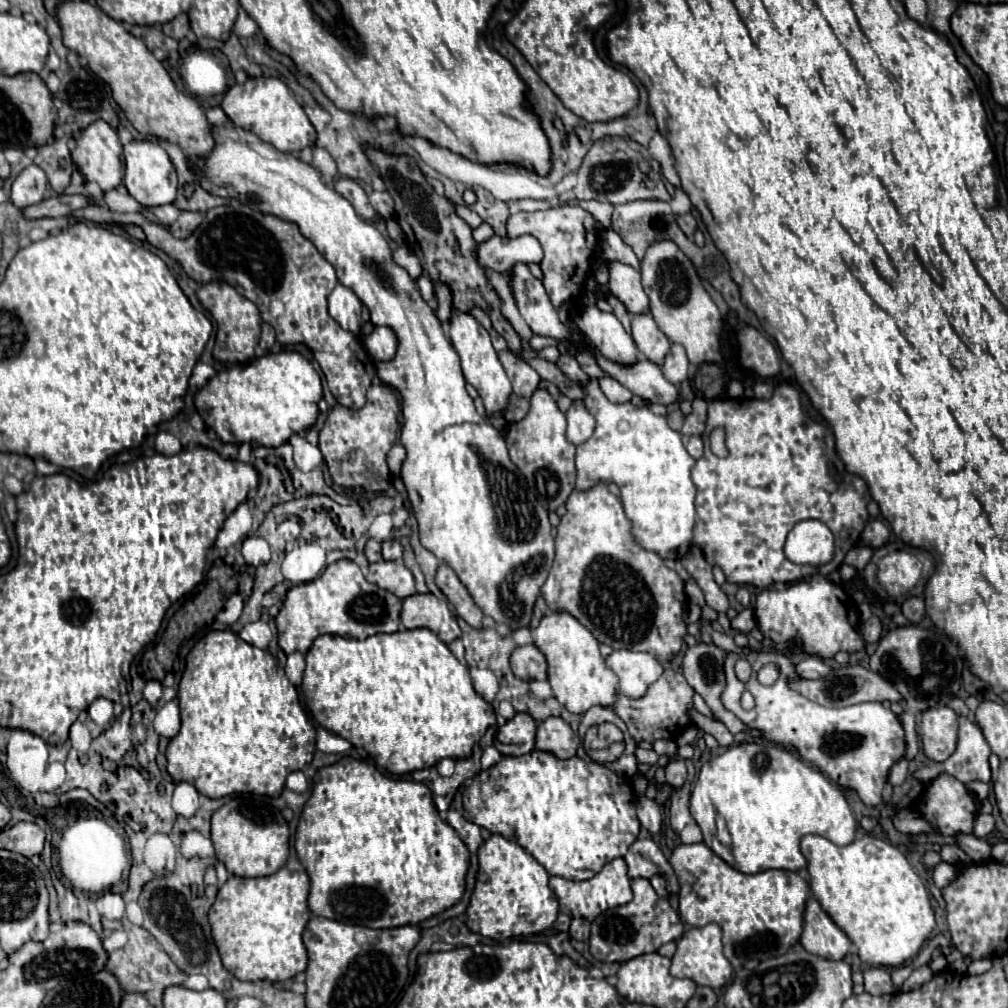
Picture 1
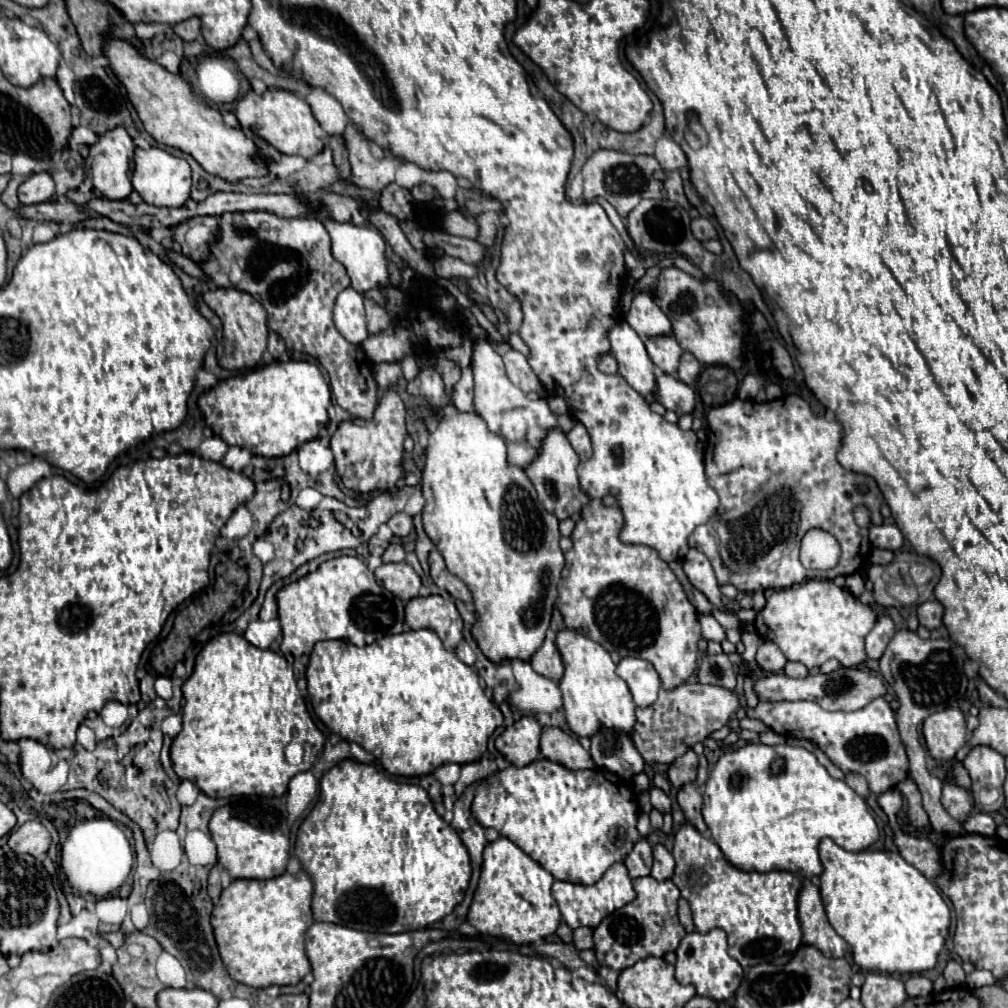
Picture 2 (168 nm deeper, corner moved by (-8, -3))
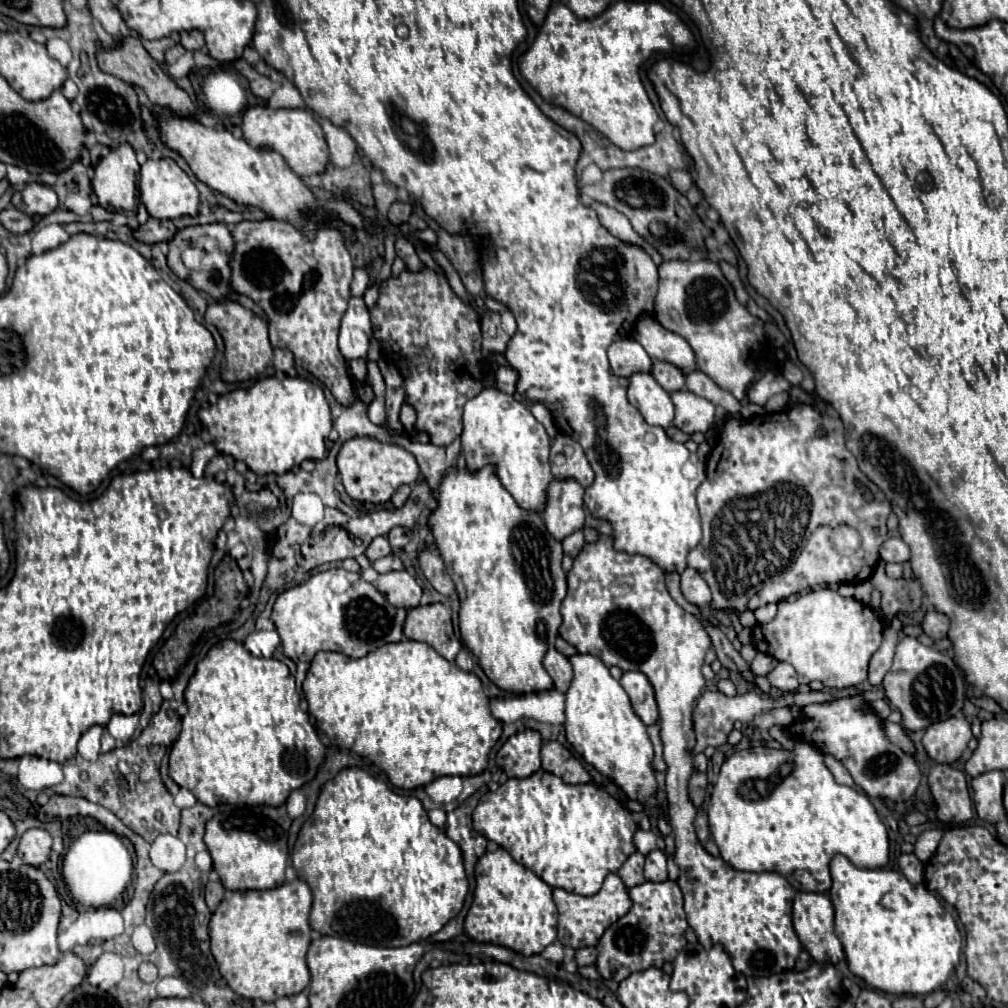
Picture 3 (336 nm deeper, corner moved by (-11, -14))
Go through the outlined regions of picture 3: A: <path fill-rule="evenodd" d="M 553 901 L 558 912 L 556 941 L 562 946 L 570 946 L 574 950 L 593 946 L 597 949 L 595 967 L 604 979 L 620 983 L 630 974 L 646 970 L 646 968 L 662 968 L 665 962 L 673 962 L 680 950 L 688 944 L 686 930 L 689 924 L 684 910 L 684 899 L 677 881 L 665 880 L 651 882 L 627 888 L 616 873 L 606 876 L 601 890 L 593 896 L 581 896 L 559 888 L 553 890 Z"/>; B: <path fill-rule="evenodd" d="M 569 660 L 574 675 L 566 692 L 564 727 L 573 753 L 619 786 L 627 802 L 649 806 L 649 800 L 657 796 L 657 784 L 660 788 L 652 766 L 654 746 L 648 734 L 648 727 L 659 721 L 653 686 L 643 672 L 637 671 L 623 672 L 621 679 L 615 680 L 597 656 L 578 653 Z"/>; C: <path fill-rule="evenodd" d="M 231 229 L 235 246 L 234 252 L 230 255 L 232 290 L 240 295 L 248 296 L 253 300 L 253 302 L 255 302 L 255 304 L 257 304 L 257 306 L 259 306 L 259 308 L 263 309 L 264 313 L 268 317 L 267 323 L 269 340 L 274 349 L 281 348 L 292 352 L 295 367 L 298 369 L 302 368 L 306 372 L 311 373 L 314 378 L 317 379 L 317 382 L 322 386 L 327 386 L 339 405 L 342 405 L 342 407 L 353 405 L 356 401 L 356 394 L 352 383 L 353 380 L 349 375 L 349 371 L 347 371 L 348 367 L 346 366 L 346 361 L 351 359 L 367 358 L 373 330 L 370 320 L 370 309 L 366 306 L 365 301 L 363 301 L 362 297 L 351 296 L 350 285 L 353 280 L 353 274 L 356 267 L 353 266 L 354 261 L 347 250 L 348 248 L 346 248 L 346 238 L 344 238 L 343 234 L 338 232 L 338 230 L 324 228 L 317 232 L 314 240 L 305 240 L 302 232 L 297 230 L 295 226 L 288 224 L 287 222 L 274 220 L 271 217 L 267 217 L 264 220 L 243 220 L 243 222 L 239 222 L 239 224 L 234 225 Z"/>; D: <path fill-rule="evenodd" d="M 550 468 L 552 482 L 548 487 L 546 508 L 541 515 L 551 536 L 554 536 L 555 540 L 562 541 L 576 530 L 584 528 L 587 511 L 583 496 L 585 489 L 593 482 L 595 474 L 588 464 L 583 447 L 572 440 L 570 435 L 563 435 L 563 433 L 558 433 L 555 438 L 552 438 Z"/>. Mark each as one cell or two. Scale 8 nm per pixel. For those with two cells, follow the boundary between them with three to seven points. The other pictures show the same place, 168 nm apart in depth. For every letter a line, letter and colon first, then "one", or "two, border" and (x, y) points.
A: two, border (628, 889), (630, 907), (600, 936), (596, 946)
B: two, border (618, 680), (628, 697), (634, 713), (648, 726)
C: two, border (352, 297), (348, 300), (346, 309), (340, 319), (337, 334), (338, 350), (346, 360)
D: two, border (552, 479), (560, 481), (570, 478), (584, 489)

